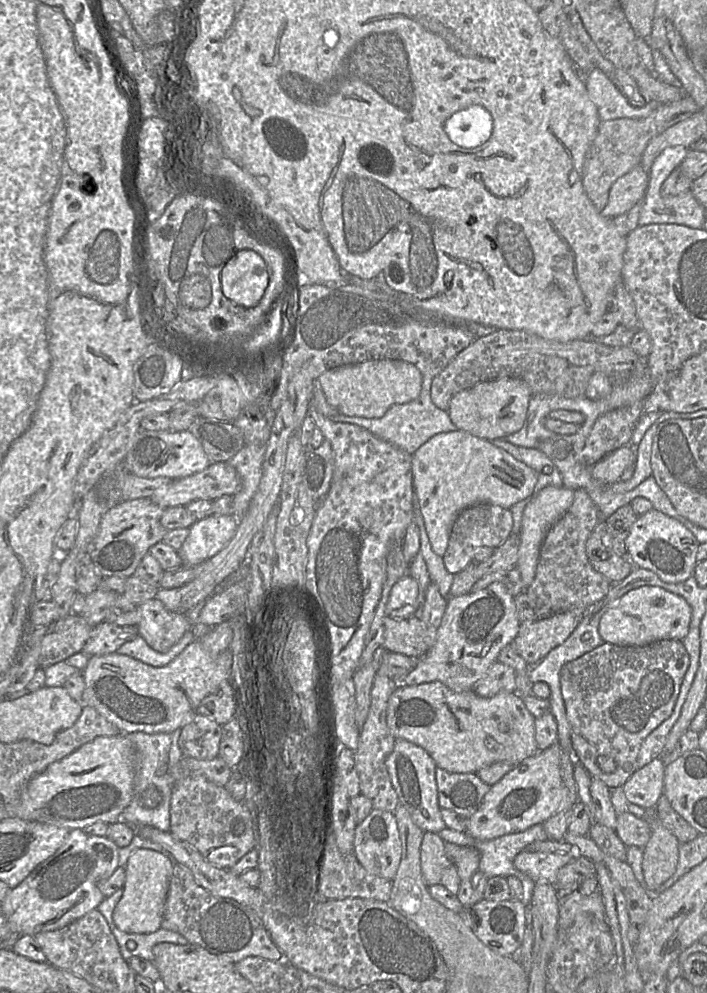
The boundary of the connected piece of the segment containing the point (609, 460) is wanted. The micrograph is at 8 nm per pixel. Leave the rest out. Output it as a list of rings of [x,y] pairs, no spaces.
[[[625,445],[613,450],[592,467],[592,477],[604,485],[620,481],[624,470],[636,462],[636,448]]]

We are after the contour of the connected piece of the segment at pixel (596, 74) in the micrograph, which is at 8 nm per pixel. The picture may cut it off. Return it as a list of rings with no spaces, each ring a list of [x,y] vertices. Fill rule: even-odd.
[[[595,68],[585,75],[586,89],[591,101],[596,105],[602,121],[617,118],[646,118],[660,105],[647,103],[642,107],[631,104],[622,94],[611,77]]]

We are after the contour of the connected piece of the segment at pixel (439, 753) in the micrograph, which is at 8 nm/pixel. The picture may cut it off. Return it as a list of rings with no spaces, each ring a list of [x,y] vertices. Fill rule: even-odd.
[[[439,681],[422,683],[413,686],[400,686],[390,696],[387,707],[387,725],[396,739],[405,739],[425,749],[437,767],[450,773],[477,773],[480,769],[497,762],[509,762],[518,765],[528,757],[539,752],[535,740],[535,720],[536,718],[528,711],[523,700],[515,695],[514,692],[502,692],[493,697],[485,698],[477,695],[474,690],[455,692]]]

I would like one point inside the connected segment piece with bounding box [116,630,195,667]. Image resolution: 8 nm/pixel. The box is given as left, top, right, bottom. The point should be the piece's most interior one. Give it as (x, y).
(138, 649)

